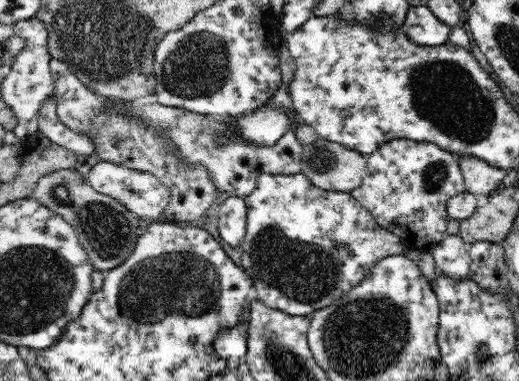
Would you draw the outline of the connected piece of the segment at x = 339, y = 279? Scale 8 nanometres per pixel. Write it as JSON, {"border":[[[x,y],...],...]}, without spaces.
{"border":[[[298,173],[295,175],[260,175],[257,185],[245,198],[247,206],[247,226],[245,237],[239,245],[241,268],[246,272],[253,282],[253,288],[258,293],[257,299],[264,302],[268,307],[275,310],[285,311],[290,315],[300,315],[310,317],[313,311],[318,311],[323,307],[328,307],[333,301],[346,295],[350,289],[358,286],[367,275],[370,275],[372,266],[381,259],[392,254],[400,255],[403,253],[404,245],[398,235],[382,228],[376,223],[375,218],[355,199],[351,192],[341,192],[332,190],[323,190],[313,185],[306,175]]]}

